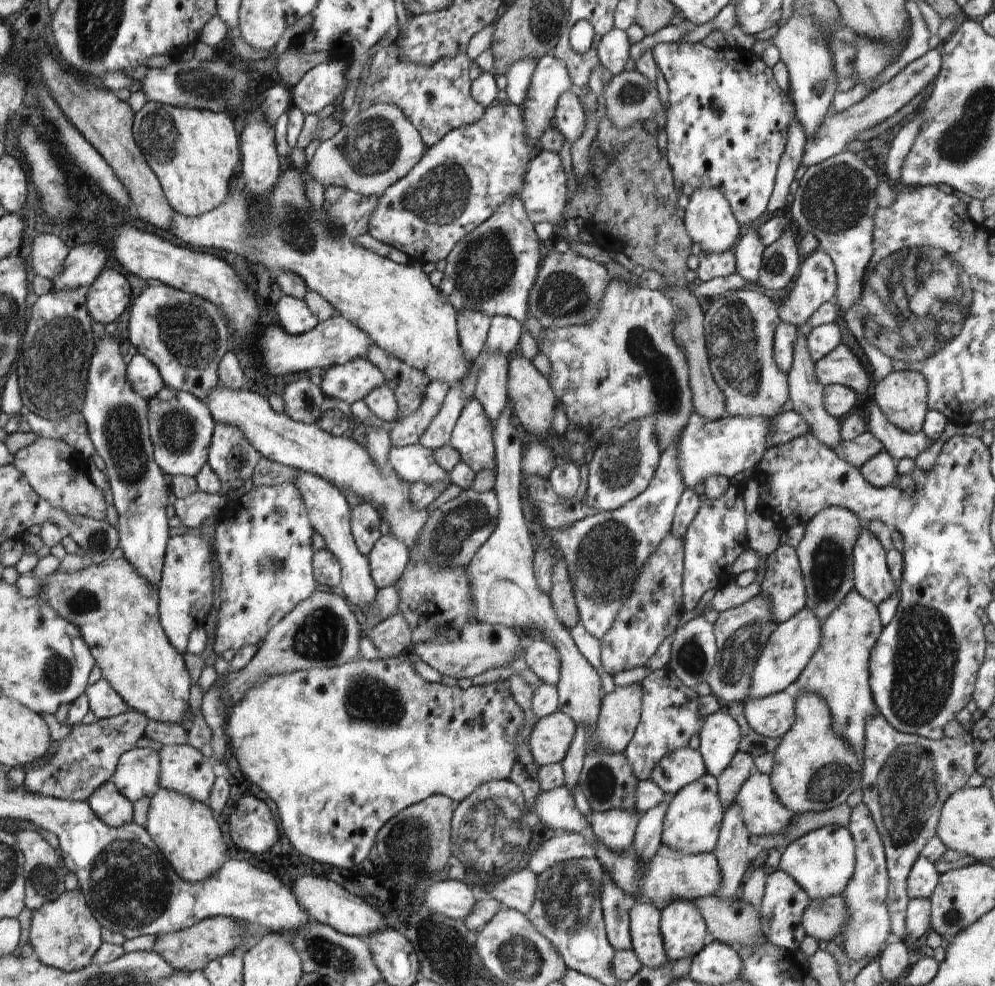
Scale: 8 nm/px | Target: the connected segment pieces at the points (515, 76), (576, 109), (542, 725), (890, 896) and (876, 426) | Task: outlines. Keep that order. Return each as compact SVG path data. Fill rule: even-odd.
M538 58L520 59L509 68L505 74L507 85L502 94L504 101L518 106L524 102L537 60Z
M570 88L560 96L552 125L572 144L584 132L584 124L586 124L586 114L582 109L579 95L575 88Z
M562 711L538 719L529 736L532 758L536 764L561 763L572 746L577 726L573 718Z
M878 712L866 719L861 802L868 807L885 850L889 876L885 903L893 940L905 939L910 869L926 841L937 834L942 805L953 792L966 786L976 770L976 755L969 732L957 737L927 739L897 731Z
M874 402L868 404L868 430L883 444L883 448L896 461L902 458L915 458L931 445L932 441L922 431L910 434L896 428L882 414Z

